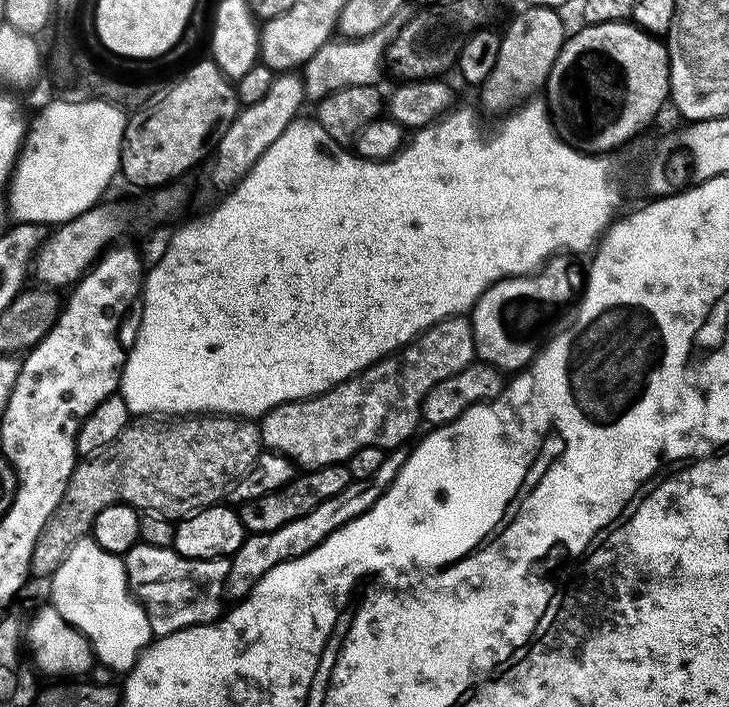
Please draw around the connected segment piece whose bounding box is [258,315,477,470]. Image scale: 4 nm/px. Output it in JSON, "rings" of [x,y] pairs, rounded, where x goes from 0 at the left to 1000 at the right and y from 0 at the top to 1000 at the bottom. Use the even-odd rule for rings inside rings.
{"rings":[[[641,446],[616,447],[613,453],[578,470],[547,501],[528,504],[490,532],[460,543],[453,552],[435,560],[421,560],[418,566],[399,566],[364,583],[354,594],[358,629],[366,638],[387,642],[417,665],[473,655],[502,631],[536,636],[558,629],[558,622],[564,624],[572,615],[571,604],[578,604],[576,576],[584,557],[590,557],[590,552],[595,552],[601,540],[612,540],[612,535],[626,532],[643,521],[653,508],[646,451]]]}

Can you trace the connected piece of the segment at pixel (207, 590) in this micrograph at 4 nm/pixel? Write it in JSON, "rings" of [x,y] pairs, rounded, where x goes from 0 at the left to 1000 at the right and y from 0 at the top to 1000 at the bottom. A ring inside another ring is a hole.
{"rings":[[[188,767],[177,781],[169,782],[167,791],[181,840],[196,854],[203,868],[203,884],[209,887],[210,901],[230,900],[251,888],[263,888],[267,883],[288,883],[302,876],[302,847],[309,847],[313,823],[311,791],[262,792],[246,786],[236,775],[218,775],[196,767]]]}

